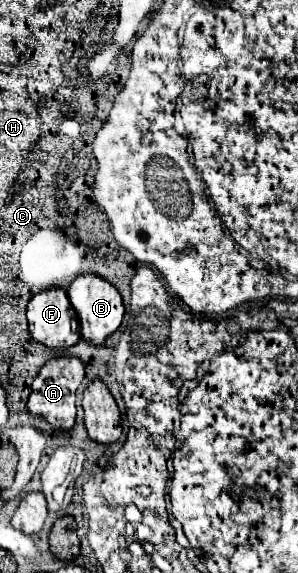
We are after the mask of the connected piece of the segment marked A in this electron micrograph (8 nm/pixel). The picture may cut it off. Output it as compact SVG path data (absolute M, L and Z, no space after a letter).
M58 357L44 363L32 383L28 409L32 415L44 417L56 429L70 429L76 419L76 389L84 379L84 363L78 357Z

